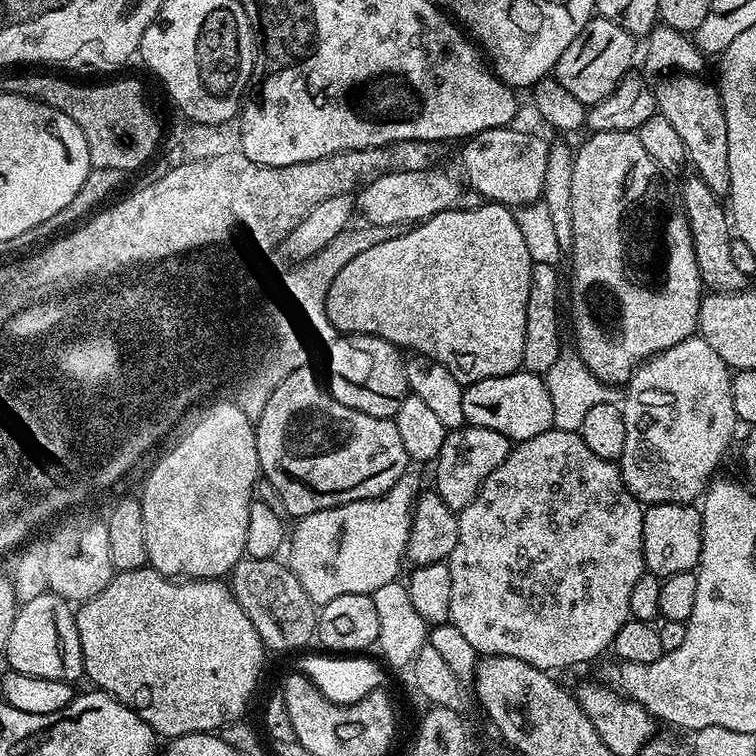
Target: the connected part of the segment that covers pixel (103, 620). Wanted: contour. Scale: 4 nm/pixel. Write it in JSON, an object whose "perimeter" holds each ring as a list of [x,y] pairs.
{"perimeter":[[[145,566],[133,572],[116,572],[112,581],[97,596],[83,601],[79,605],[76,612],[76,625],[78,626],[78,638],[82,642],[84,676],[92,683],[89,685],[95,686],[99,691],[112,696],[136,712],[160,738],[185,736],[195,732],[215,733],[225,724],[239,721],[243,717],[240,715],[248,708],[248,699],[251,698],[256,683],[260,680],[260,663],[263,662],[264,655],[266,655],[266,649],[263,642],[260,641],[258,630],[254,630],[254,622],[250,622],[246,610],[242,610],[242,606],[236,601],[236,595],[223,579],[169,578],[151,566]]]}

